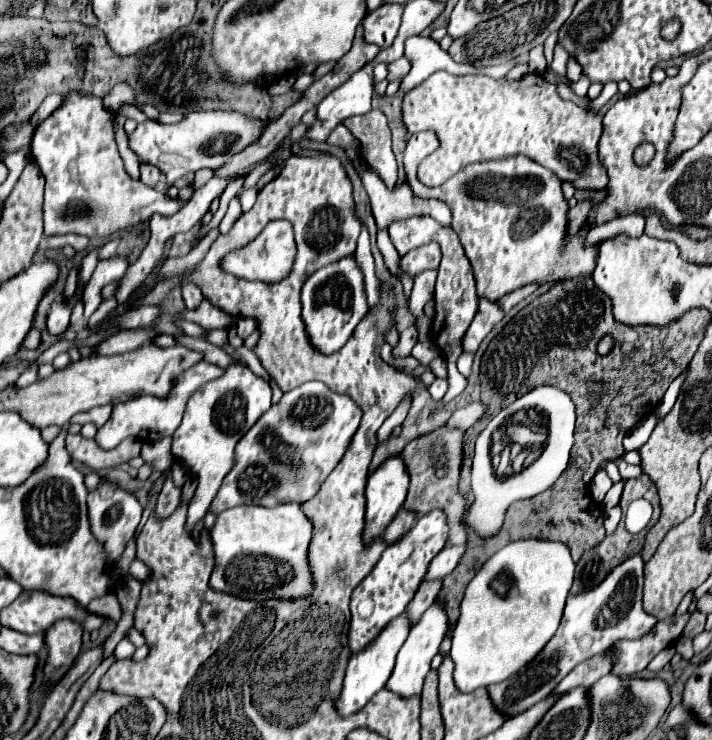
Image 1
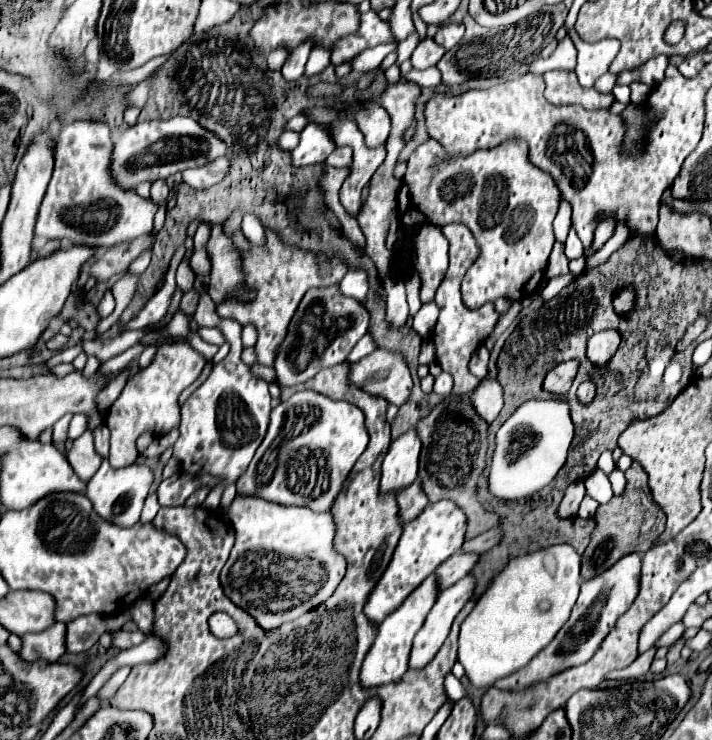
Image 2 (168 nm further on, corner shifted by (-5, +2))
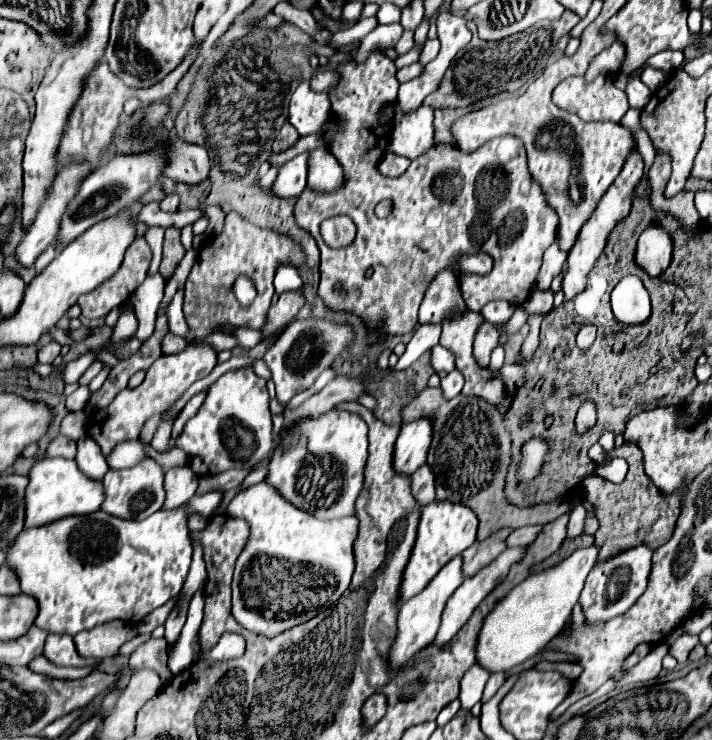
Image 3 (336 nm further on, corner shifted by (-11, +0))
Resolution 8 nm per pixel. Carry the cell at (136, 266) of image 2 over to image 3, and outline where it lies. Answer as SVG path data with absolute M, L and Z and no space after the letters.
M123 304L121 306L121 318L119 322L115 324L113 328L113 334L111 334L111 342L121 342L121 340L129 340L133 338L137 332L137 318L131 310L129 304Z

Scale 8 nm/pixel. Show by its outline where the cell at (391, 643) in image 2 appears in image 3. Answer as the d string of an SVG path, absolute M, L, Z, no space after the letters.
M455 556L455 560L451 560L451 564L447 564L447 568L443 568L443 572L439 572L439 576L435 576L435 580L431 580L431 584L423 592L419 592L419 596L413 596L411 600L401 604L399 618L397 618L399 632L397 632L397 640L393 644L393 650L391 650L391 664L393 666L405 664L407 660L411 660L411 656L419 648L423 648L435 640L435 634L437 634L439 622L441 622L441 612L443 612L445 604L451 598L451 594L457 590L457 586L465 580L461 566L463 566L461 556Z

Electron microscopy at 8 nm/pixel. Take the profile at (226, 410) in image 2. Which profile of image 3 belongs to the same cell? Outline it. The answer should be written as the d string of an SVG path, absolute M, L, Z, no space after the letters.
M251 368L233 370L223 374L209 390L203 406L199 412L187 422L183 434L175 442L177 448L181 448L189 460L191 468L197 476L209 476L209 474L221 474L229 468L253 468L267 456L267 452L273 448L273 422L269 412L269 394L267 384L263 378L259 378Z

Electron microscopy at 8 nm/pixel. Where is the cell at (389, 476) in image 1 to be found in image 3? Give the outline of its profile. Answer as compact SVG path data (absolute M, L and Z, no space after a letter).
M429 418L403 424L401 434L395 442L393 468L401 474L413 474L415 468L425 464L427 450L433 436L433 424Z

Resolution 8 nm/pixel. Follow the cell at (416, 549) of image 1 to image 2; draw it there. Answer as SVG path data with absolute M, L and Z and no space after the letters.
M439 500L435 504L427 504L427 508L411 522L405 524L401 540L393 552L393 558L389 566L385 568L383 576L375 584L375 588L369 592L365 602L365 616L373 624L381 624L391 612L395 612L405 598L429 576L435 572L435 568L447 560L451 554L455 554L465 538L465 514L463 510L451 502L451 500Z

